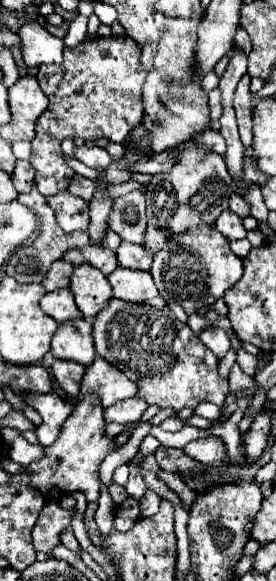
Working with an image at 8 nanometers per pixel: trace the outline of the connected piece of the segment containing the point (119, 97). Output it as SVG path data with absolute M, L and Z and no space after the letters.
M108 36L96 40L84 40L76 48L64 48L64 62L60 66L40 66L38 82L44 94L50 100L48 110L38 118L36 138L32 140L32 158L30 164L36 170L36 186L42 196L54 196L60 190L68 188L74 170L62 158L62 140L79 137L96 141L106 135L110 142L122 144L132 128L142 122L142 84L146 80L146 68L140 62L140 48L130 36Z

